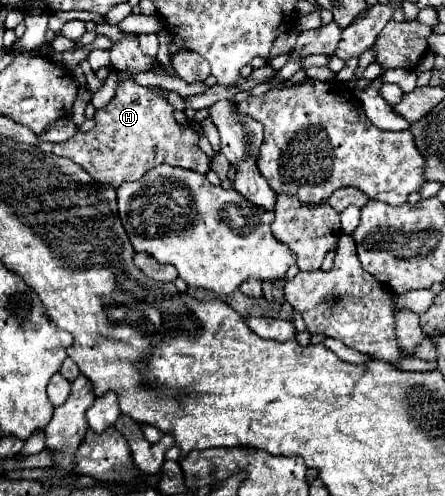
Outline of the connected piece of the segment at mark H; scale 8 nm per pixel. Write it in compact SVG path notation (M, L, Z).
M124 80L118 84L110 104L96 110L96 128L74 134L70 140L56 144L52 152L70 158L98 184L112 188L118 188L128 180L138 180L160 164L206 174L210 170L210 158L200 150L198 134L176 122L174 110L176 108L160 94L160 88L146 88L134 80Z

